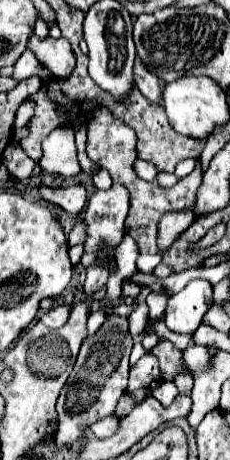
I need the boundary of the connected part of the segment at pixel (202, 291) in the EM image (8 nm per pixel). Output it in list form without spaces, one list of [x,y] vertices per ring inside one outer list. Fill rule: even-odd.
[[[195,279],[183,291],[169,297],[165,325],[175,333],[193,333],[213,303],[213,287],[205,279]]]

